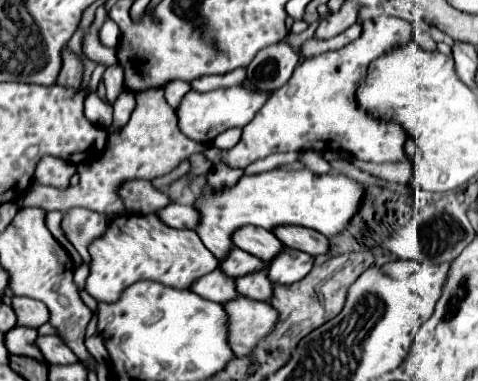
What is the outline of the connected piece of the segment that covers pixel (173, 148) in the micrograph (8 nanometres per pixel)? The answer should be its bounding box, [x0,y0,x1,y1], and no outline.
[16,89,204,219]

